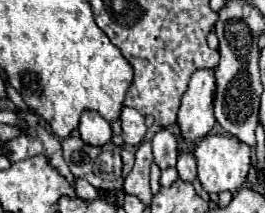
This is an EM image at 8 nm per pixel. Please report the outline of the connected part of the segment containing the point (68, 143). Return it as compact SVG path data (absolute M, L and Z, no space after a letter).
M70 135L62 139L62 151L64 151L64 161L74 173L74 177L82 177L94 187L104 189L104 191L120 191L124 175L131 171L135 161L134 154L123 147L112 145L112 143L106 143L104 147L94 147L94 145L84 143L78 135Z

